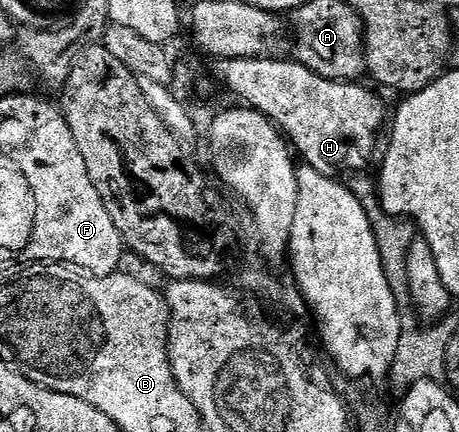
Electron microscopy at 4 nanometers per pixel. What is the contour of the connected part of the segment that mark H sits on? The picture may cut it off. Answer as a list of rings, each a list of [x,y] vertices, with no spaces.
[[[278,56],[223,58],[217,63],[218,74],[222,82],[251,110],[259,110],[269,118],[279,131],[288,139],[289,145],[296,151],[297,157],[316,172],[329,178],[338,178],[342,174],[361,171],[362,161],[374,150],[378,142],[378,133],[383,133],[388,122],[387,103],[377,93],[365,90],[358,82],[333,82],[316,76],[299,62],[287,60],[281,62]]]

